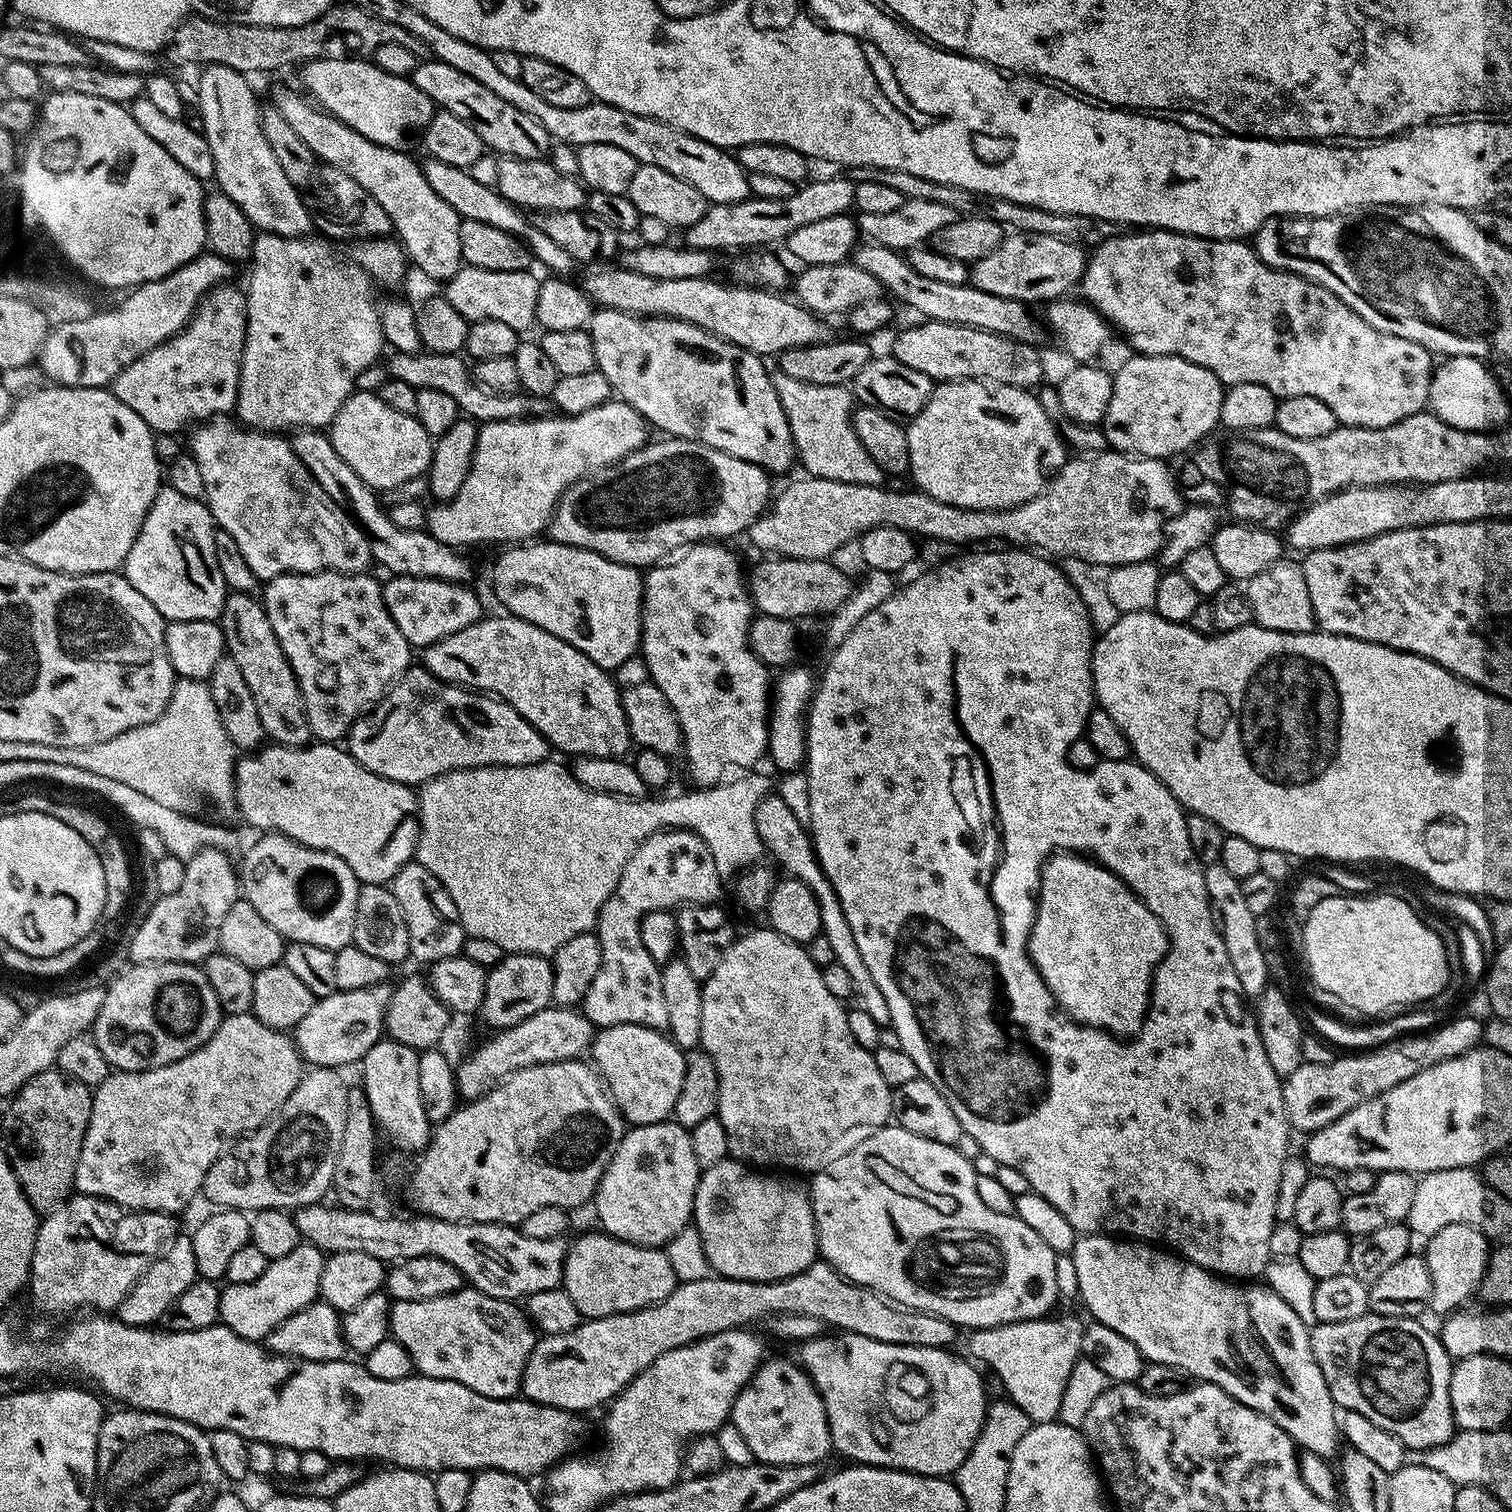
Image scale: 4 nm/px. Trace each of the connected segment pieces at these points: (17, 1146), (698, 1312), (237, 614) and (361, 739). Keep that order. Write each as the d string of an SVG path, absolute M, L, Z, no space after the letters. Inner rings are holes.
M49 1070L38 1074L34 1078L30 1078L30 1082L26 1082L20 1087L20 1091L7 1101L8 1109L4 1112L4 1140L2 1146L8 1155L10 1166L14 1170L14 1174L18 1178L18 1182L22 1186L22 1190L26 1194L26 1198L30 1202L30 1206L37 1214L47 1214L52 1209L64 1203L69 1196L73 1195L74 1185L76 1183L76 1171L78 1170L78 1158L82 1154L82 1138L86 1138L86 1126L90 1122L90 1110L92 1109L92 1093L93 1089L86 1087L82 1082L78 1082L74 1078L70 1078L64 1072L59 1070Z
M817 1258L813 1264L806 1266L806 1270L785 1280L729 1280L727 1276L713 1274L702 1282L677 1283L676 1289L668 1297L648 1308L639 1308L636 1312L619 1312L597 1320L585 1319L570 1333L541 1335L526 1362L520 1391L523 1399L543 1404L545 1408L561 1408L567 1412L588 1414L591 1408L604 1403L607 1405L619 1396L636 1375L645 1372L662 1354L687 1344L695 1344L697 1340L705 1340L708 1336L731 1328L752 1326L755 1320L763 1321L765 1318L786 1314L810 1314L810 1318L818 1318L829 1329L853 1332L871 1340L902 1346L948 1350L953 1347L951 1344L955 1342L956 1332L958 1333L957 1325L946 1318L932 1316L928 1312L917 1312L914 1308L894 1302L894 1298L886 1298L881 1292L852 1284L842 1274L838 1274L834 1266Z
M231 591L225 597L218 623L224 632L226 655L242 670L242 679L254 698L265 737L284 748L305 747L313 735L306 718L302 690L282 650L282 642L278 642L278 634L274 634L274 626L270 626L263 603L251 593Z
M410 666L375 705L352 724L346 737L346 751L366 766L366 770L382 778L409 786L423 786L448 772L460 772L464 768L521 768L543 764L549 759L550 745L506 701L471 688L461 688L459 684L447 684L423 666Z

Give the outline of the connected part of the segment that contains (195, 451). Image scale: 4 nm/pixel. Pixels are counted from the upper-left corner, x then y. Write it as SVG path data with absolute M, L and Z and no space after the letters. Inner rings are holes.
M227 415L214 416L211 420L203 421L195 429L196 433L192 436L192 448L190 455L198 462L198 467L202 469L202 482L204 483L203 499L206 501L209 512L212 513L212 519L219 527L226 530L226 534L230 534L234 538L234 542L238 542L238 550L242 554L242 558L246 558L246 563L250 565L250 570L254 570L257 581L267 582L276 576L282 575L283 572L362 572L369 571L368 564L373 563L370 554L370 546L366 542L364 532L357 524L350 520L347 514L333 502L330 494L326 494L326 490L322 490L322 486L318 486L318 482L314 482L314 478L310 474L310 470L306 470L306 466L302 466L302 462L295 454L292 453L291 443L287 439L284 440L283 435L273 434L272 432L261 432L253 430L235 419L229 418Z

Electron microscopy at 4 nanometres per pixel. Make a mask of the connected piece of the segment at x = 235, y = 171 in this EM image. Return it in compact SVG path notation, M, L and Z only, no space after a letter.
M221 64L207 65L201 72L204 73L196 84L196 102L199 123L206 142L210 142L210 154L214 154L215 187L230 197L261 233L273 232L279 236L311 233L312 220L300 197L301 189L286 178L282 166L278 166L278 158L274 158L274 150L266 143L266 134L262 134L261 105L256 104L256 96L248 85L249 77Z

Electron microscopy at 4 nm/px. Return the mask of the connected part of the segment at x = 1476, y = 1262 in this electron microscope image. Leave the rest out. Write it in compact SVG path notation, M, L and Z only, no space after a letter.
M1451 1224L1442 1226L1433 1236L1427 1237L1428 1244L1422 1249L1422 1255L1426 1262L1426 1270L1430 1270L1430 1286L1432 1298L1431 1311L1436 1311L1440 1318L1463 1309L1464 1304L1479 1291L1484 1283L1484 1275L1488 1269L1490 1255L1489 1237L1479 1232L1474 1226L1465 1224Z

